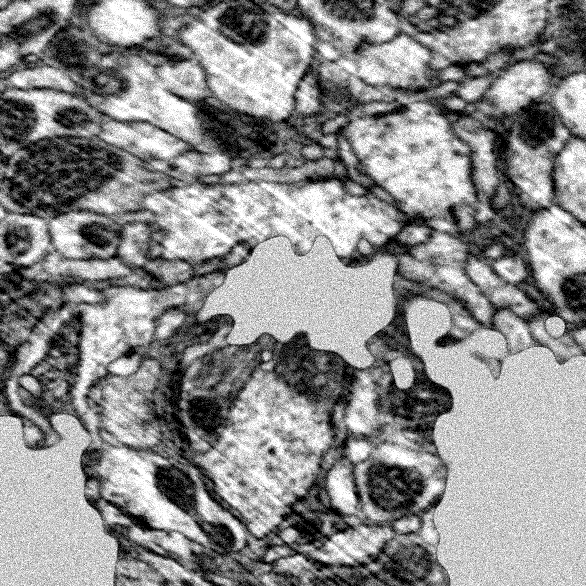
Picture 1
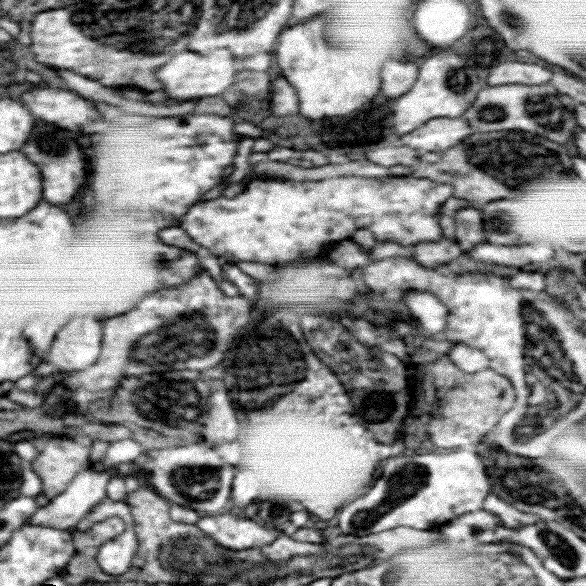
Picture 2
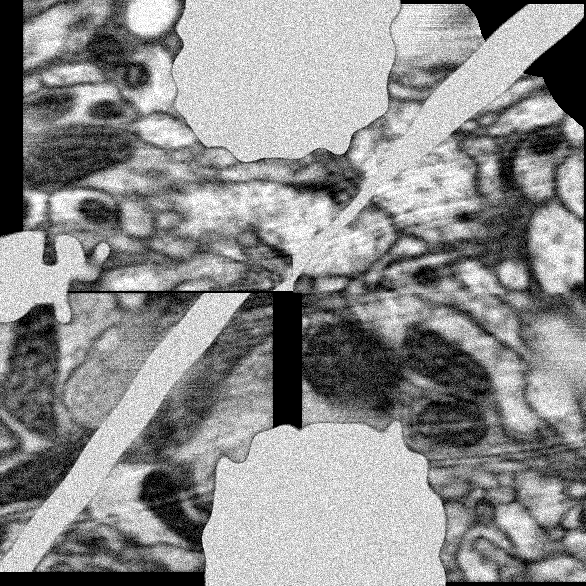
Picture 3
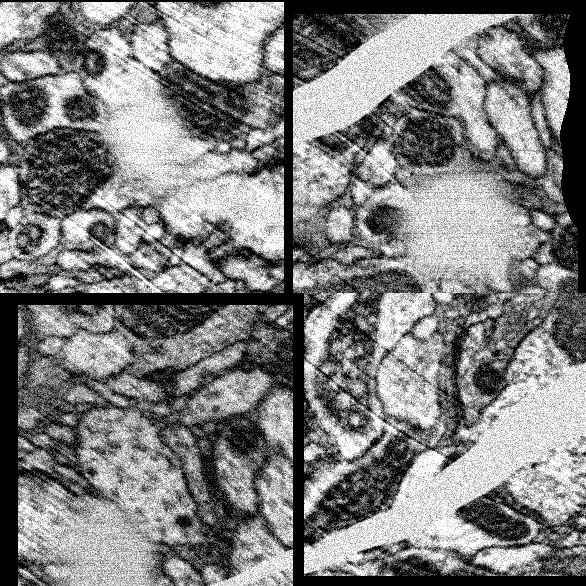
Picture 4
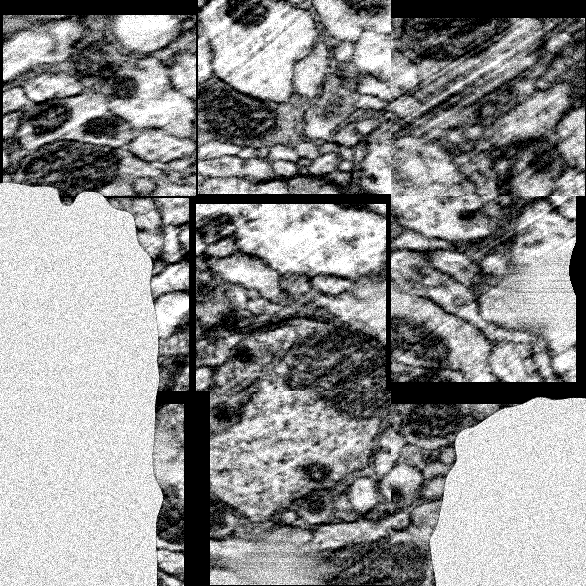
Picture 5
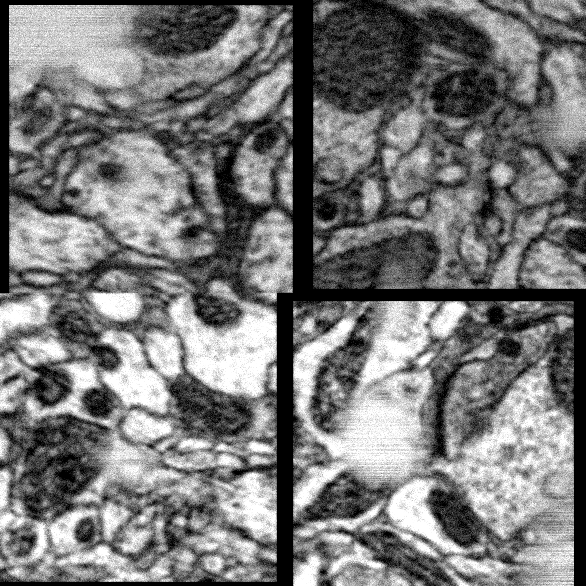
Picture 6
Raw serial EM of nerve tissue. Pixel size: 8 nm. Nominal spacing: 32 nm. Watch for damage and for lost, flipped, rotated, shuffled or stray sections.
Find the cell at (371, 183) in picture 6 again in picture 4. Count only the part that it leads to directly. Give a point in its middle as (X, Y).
(339, 222)

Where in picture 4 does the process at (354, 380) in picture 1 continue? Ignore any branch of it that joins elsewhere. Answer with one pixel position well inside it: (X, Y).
(379, 165)

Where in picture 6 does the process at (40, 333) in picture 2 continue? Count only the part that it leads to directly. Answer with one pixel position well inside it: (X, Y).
(559, 2)

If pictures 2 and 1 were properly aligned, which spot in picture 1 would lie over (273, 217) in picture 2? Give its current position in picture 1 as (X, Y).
(319, 217)

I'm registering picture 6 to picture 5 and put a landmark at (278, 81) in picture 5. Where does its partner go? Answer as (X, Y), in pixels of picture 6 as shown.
(251, 384)

